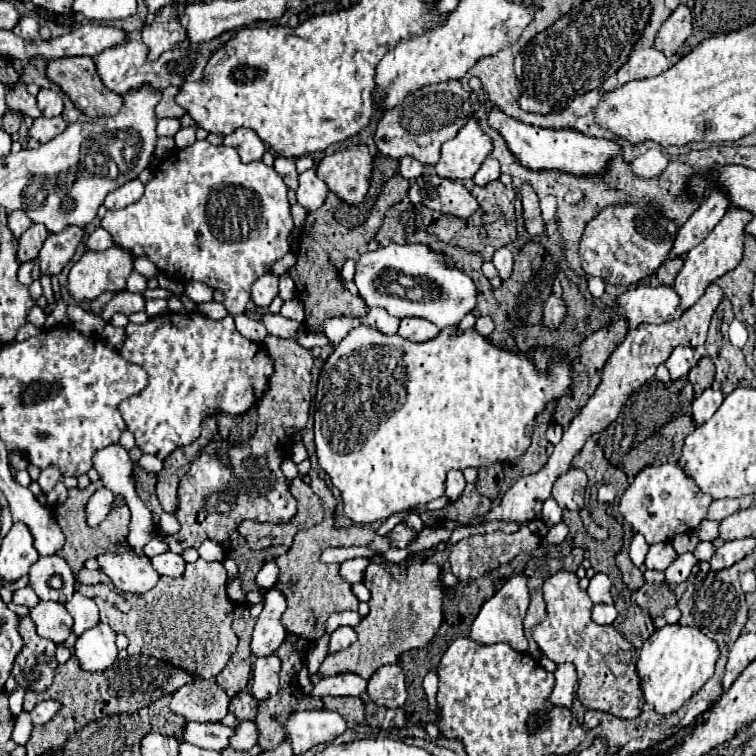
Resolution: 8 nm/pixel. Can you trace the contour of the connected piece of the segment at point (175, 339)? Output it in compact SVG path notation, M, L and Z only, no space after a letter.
M199 311L163 313L141 325L129 323L125 329L127 337L121 357L129 363L141 365L149 375L149 383L141 393L123 399L119 403L119 411L123 413L127 429L133 433L137 447L143 453L155 455L161 461L175 449L191 445L199 437L201 425L207 417L217 415L221 411L235 417L257 405L269 387L269 377L275 371L275 361L269 357L267 349L261 343L243 337L235 329L231 315L215 321L201 315Z

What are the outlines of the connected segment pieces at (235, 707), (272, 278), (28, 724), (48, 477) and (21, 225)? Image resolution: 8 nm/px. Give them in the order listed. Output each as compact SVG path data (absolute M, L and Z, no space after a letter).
M241 691L231 699L229 713L233 713L239 721L245 721L245 719L253 721L257 715L257 701L247 691Z
M267 273L263 277L259 277L251 289L251 301L257 307L269 307L269 303L277 297L277 281L279 277L273 273Z
M22 711L15 721L15 726L13 730L13 740L18 745L25 745L30 738L33 729L30 714L26 711Z
M49 465L47 469L41 469L37 483L43 489L43 493L49 493L61 479L63 479L63 475L59 473L59 469L55 469L55 465Z
M17 209L15 213L9 215L9 229L13 231L15 237L19 237L25 229L29 229L31 223L33 223L33 221L27 217L27 213L23 213L23 209Z

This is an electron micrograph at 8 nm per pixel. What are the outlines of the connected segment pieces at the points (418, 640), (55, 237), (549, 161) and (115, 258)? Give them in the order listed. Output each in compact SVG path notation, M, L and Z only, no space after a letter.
M423 559L421 563L407 569L405 581L395 581L391 575L377 563L369 563L363 583L373 593L369 601L369 615L361 619L355 627L359 639L347 649L335 655L327 655L321 663L319 675L339 675L355 673L363 679L369 679L379 667L395 663L397 657L409 649L425 647L441 625L441 605L443 605L443 587L441 587L441 567Z
M67 227L59 233L51 233L39 251L41 273L57 275L71 261L79 241L85 237L85 227Z
M489 107L487 121L495 131L499 131L503 135L507 149L513 153L513 157L523 167L533 169L533 171L553 169L553 171L563 171L563 173L569 173L575 177L595 177L595 175L605 175L609 161L613 157L621 155L621 147L617 141L587 137L575 129L533 127L533 125L515 121L513 117L507 117L505 113L497 111L495 107Z
M113 245L103 253L87 251L69 271L67 289L77 301L91 301L111 291L123 291L125 279L133 271L133 255Z

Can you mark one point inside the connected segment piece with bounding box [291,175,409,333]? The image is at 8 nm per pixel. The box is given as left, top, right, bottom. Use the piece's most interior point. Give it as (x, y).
(325, 245)

